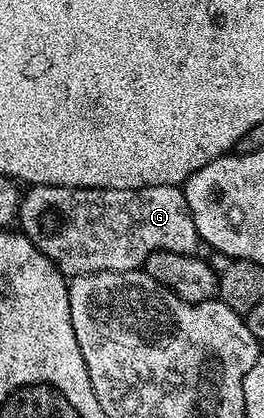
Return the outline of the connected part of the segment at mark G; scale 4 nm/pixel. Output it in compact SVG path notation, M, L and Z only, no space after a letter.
M36 184L26 191L19 202L18 227L68 278L94 272L133 272L146 265L149 254L194 253L201 244L179 186L109 190Z

